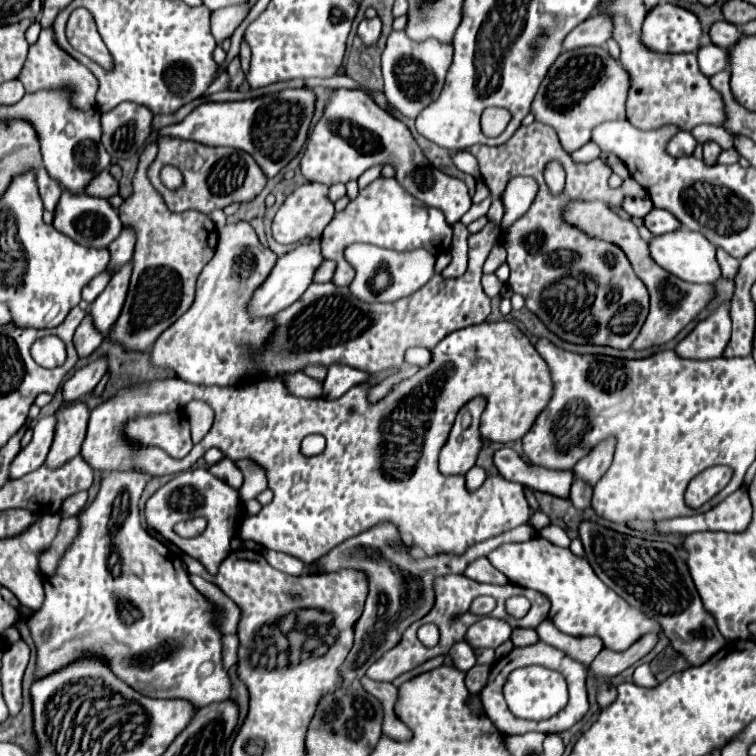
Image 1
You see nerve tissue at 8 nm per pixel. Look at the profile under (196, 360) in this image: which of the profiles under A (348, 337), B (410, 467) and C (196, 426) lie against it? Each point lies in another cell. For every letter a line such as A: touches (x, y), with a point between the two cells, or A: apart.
A: touches (259, 346)
B: touches (215, 384)
C: apart

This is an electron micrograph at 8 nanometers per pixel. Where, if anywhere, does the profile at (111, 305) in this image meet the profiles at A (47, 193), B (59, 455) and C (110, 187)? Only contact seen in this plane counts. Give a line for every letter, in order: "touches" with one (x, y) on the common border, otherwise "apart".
A: apart
B: apart
C: apart

